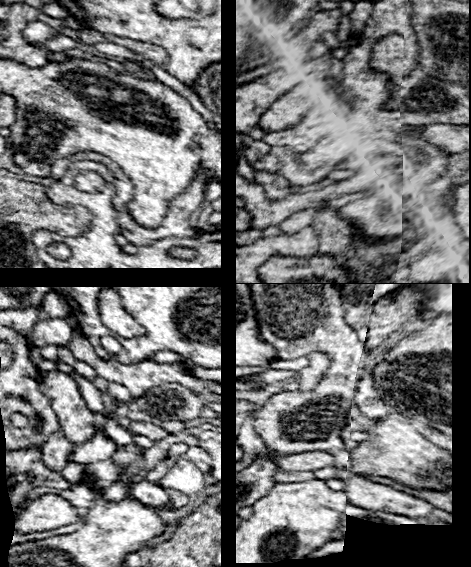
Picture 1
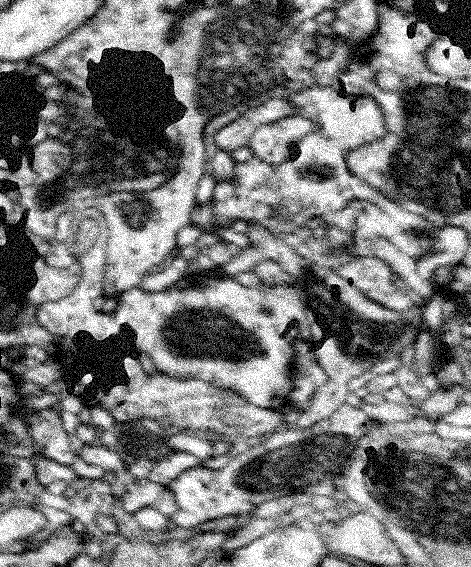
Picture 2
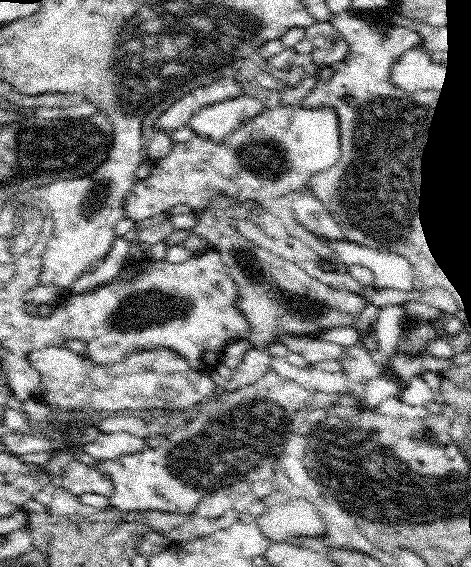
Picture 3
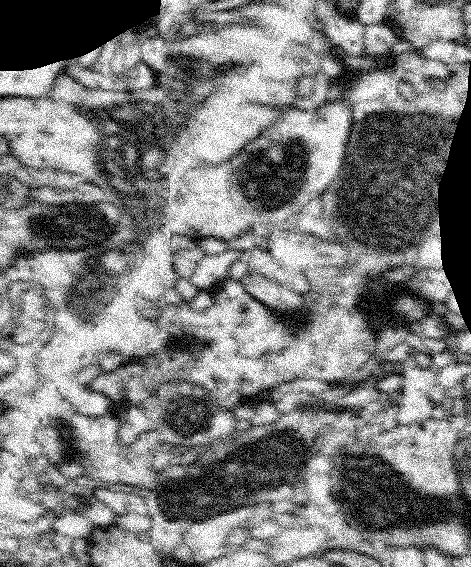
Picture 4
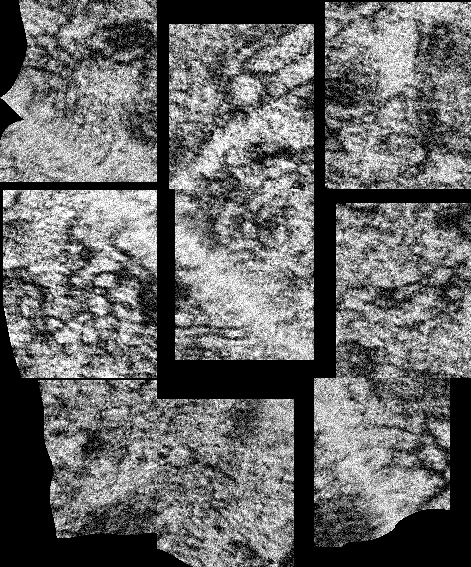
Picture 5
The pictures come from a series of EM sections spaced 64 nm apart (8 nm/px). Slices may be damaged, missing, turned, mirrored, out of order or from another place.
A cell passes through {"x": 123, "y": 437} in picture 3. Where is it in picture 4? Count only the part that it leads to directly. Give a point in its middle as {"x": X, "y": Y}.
{"x": 135, "y": 523}

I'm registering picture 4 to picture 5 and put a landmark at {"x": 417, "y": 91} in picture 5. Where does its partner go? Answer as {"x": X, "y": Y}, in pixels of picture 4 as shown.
{"x": 342, "y": 183}

